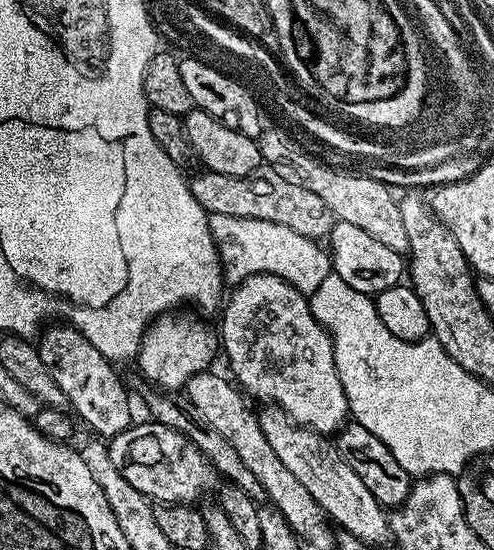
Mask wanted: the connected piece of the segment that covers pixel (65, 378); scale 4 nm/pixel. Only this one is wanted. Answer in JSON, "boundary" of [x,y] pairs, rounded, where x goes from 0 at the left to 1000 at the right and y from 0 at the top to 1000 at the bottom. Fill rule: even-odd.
{"boundary":[[[107,589],[81,609],[73,633],[103,684],[136,720],[146,751],[158,762],[164,758],[190,782],[190,791],[223,800],[263,776],[273,758],[261,747],[261,716],[237,682],[239,667],[213,651],[176,611],[138,589]]]}

